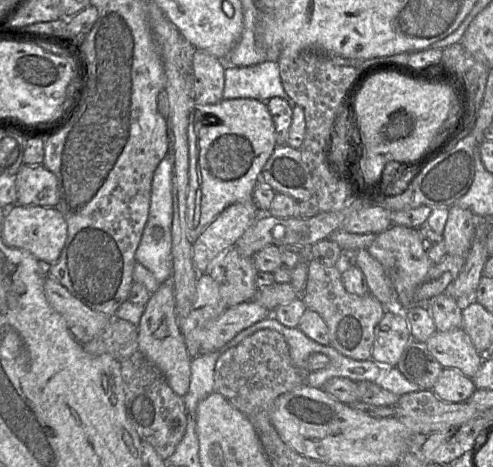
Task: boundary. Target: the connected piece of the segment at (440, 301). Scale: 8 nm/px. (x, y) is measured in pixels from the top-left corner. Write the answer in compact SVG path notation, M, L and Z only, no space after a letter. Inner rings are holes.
M448 293L433 297L427 304L437 331L446 332L462 328L462 311L474 300L456 301Z

